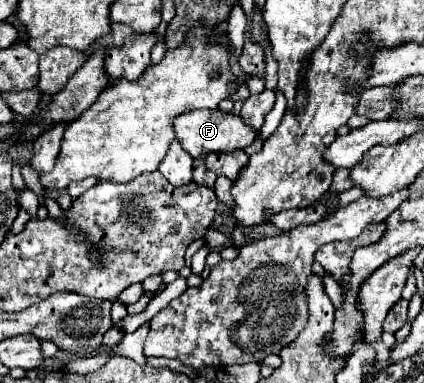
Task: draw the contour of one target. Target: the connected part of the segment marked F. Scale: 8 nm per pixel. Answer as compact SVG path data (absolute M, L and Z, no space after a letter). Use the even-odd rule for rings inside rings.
M195 110L195 112L181 114L179 118L175 118L173 128L175 128L175 136L177 136L181 148L185 152L189 152L191 158L201 158L201 156L211 154L211 152L235 152L235 150L243 150L257 136L257 132L251 130L239 116L235 116L235 114L223 114L219 110Z

